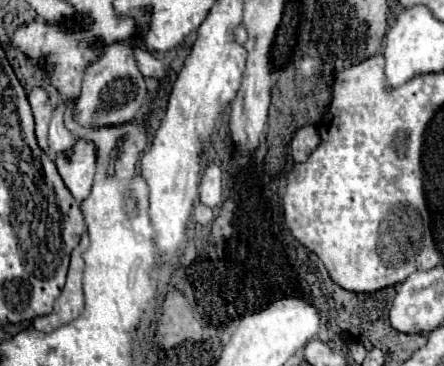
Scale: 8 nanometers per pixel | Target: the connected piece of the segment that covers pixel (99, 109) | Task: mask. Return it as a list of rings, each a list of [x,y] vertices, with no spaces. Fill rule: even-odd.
[[[127,40],[109,44],[101,58],[91,62],[85,68],[81,94],[73,104],[73,120],[83,128],[101,128],[101,126],[121,126],[133,122],[141,108],[145,106],[149,94],[145,86],[145,78],[137,68],[133,58],[133,46]]]

